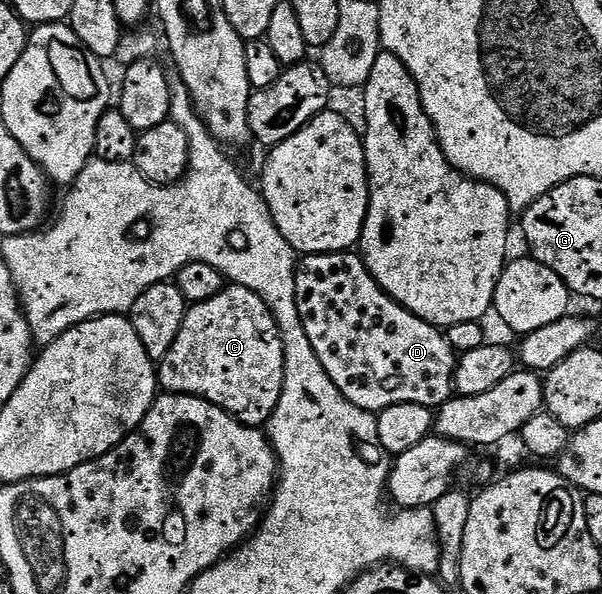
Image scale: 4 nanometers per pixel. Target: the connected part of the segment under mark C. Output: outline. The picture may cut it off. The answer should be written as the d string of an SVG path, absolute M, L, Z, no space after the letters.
M229 284L222 288L215 298L207 298L207 302L192 305L188 314L183 318L183 327L179 330L179 338L175 338L175 346L171 346L171 350L167 350L167 358L159 361L159 384L166 393L178 396L199 396L207 402L219 405L228 416L234 416L239 423L246 424L249 428L261 428L268 425L269 421L273 419L273 412L276 410L281 397L284 381L285 355L283 354L283 342L281 341L279 326L275 322L271 310L263 302L263 298L259 298L259 294L255 294L238 284Z

